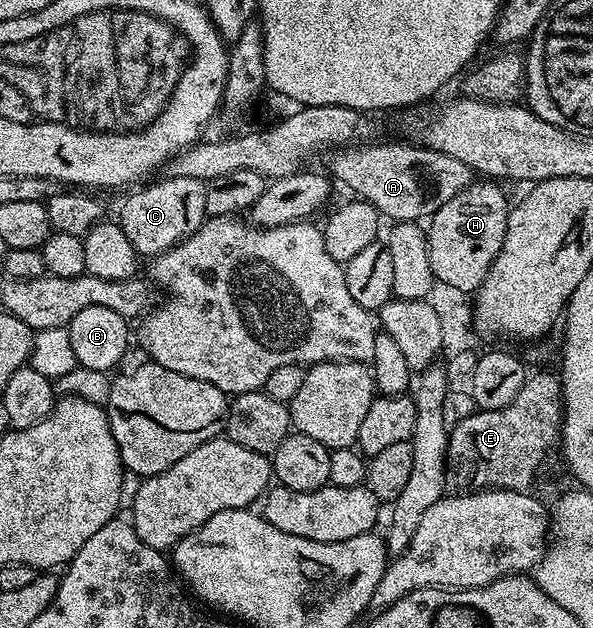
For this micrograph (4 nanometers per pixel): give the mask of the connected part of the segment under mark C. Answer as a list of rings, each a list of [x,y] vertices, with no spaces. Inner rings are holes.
[[[171,174],[165,176],[165,180],[160,180],[157,184],[149,183],[147,186],[129,191],[129,196],[120,208],[119,226],[126,234],[126,238],[130,238],[134,250],[141,257],[155,258],[170,250],[175,244],[181,244],[204,225],[208,216],[208,190],[205,181]],[[148,186],[149,188],[144,188]]]

